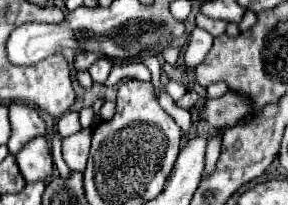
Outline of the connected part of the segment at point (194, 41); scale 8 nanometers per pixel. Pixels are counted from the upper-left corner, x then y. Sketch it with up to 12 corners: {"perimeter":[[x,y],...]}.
{"perimeter":[[201,27],[191,33],[183,67],[195,69],[205,59],[213,35]]}

